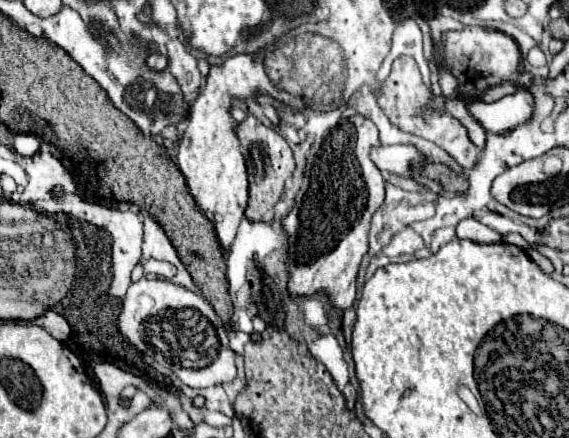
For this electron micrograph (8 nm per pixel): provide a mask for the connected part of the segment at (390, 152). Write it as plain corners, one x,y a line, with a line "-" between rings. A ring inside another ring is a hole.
375,146
369,152
371,160
383,174
411,176
413,168
425,164
425,158
419,154
415,146

